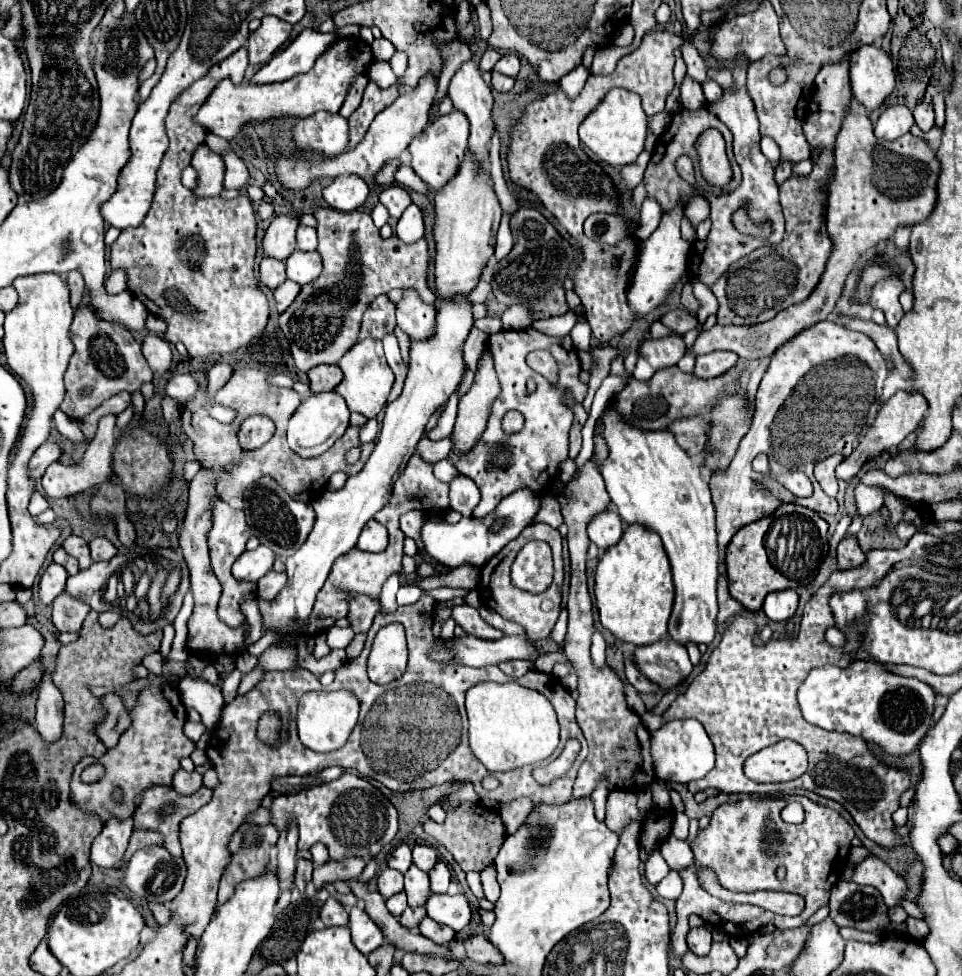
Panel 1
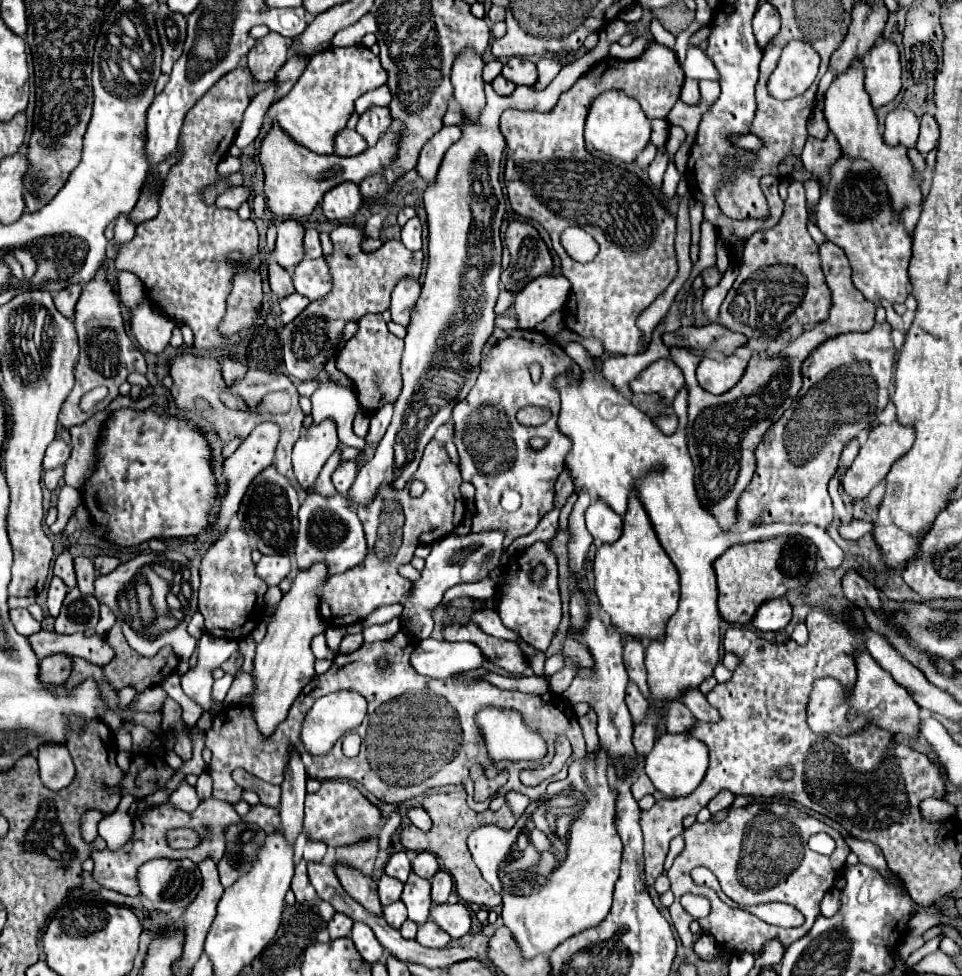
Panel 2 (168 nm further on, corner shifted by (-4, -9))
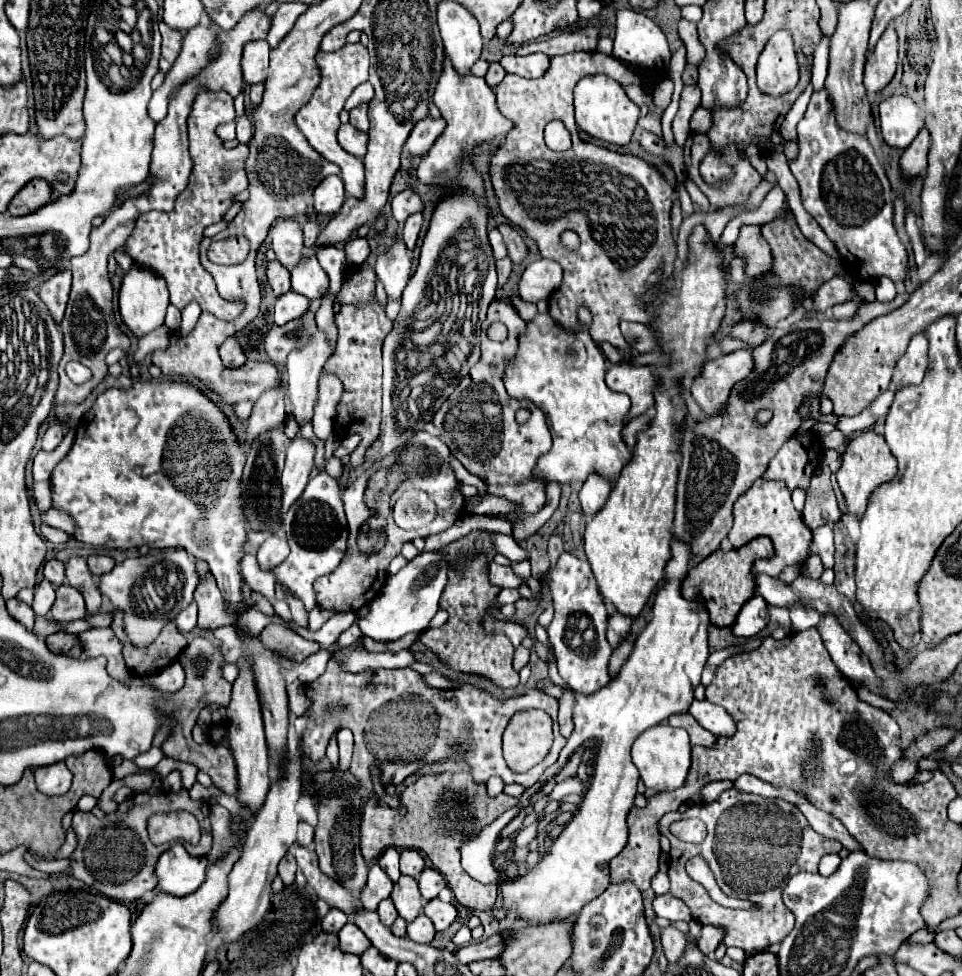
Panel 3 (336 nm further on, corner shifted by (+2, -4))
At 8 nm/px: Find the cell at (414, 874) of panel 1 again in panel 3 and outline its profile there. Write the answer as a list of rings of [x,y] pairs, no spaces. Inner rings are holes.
[[[401,876],[397,880],[397,884],[393,886],[393,892],[391,892],[391,900],[393,900],[399,916],[407,922],[415,920],[415,916],[423,908],[421,894],[419,894],[419,888],[417,888],[417,880],[409,878],[409,876]]]

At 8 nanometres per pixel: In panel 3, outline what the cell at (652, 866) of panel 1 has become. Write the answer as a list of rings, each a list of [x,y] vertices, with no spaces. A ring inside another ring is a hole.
[[[657,872],[657,876],[653,878],[653,886],[651,888],[655,890],[657,896],[659,894],[667,894],[669,892],[669,878],[667,878],[667,874],[665,872]]]

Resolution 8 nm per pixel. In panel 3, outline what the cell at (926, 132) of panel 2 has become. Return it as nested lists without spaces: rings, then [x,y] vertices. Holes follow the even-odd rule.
[[[923,128],[919,132],[919,136],[911,142],[911,146],[905,148],[905,152],[899,160],[899,168],[901,168],[903,178],[913,180],[915,176],[919,176],[927,168],[927,150],[929,150],[929,132]]]

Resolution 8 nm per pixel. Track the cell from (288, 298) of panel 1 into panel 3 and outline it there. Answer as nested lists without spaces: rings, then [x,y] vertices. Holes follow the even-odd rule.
[[[287,292],[275,302],[275,324],[283,326],[291,320],[301,318],[309,310],[309,300],[297,292]]]

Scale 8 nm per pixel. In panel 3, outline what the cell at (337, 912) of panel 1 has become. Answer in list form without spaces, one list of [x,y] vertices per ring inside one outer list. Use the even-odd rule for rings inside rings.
[[[331,908],[331,910],[327,912],[327,916],[323,918],[323,930],[325,930],[325,932],[337,934],[345,924],[347,924],[347,914],[341,912],[341,910],[337,910],[337,908]]]

